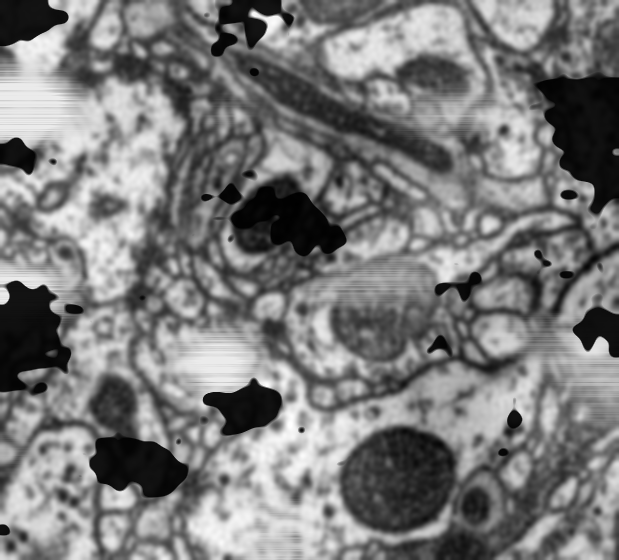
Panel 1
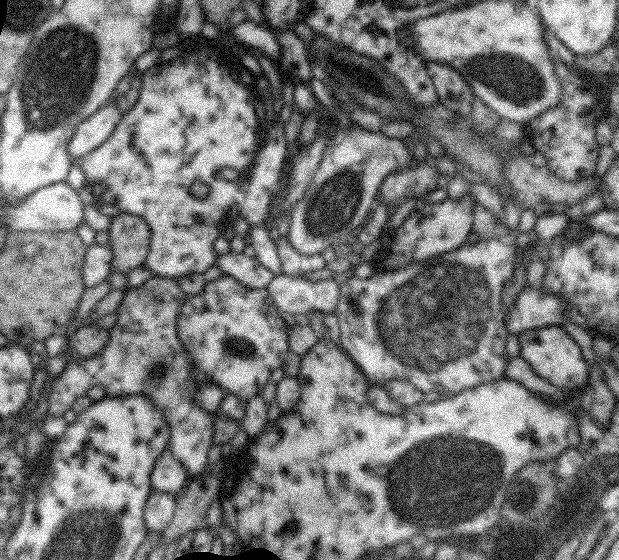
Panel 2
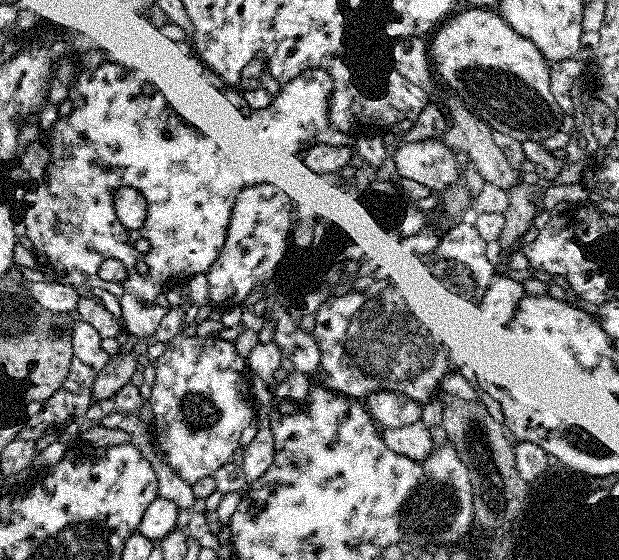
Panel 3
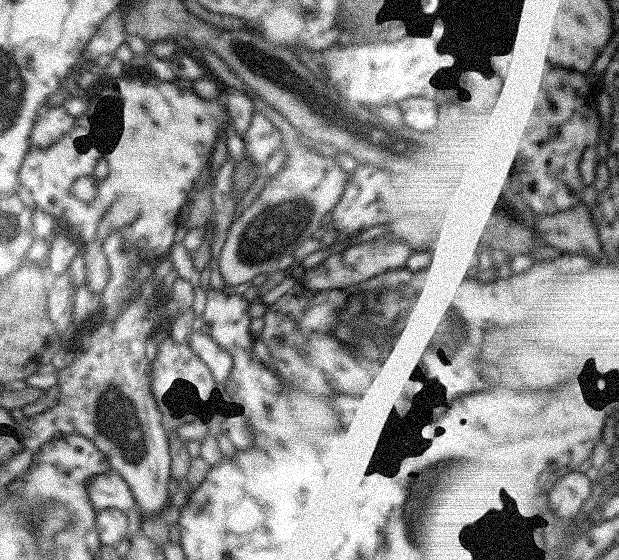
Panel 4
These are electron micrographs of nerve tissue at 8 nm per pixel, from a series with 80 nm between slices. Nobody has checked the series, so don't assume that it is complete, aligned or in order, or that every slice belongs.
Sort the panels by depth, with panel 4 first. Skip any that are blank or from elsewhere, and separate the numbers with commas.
4, 1, 2, 3

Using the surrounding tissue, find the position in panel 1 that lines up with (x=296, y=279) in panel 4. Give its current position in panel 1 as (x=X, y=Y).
(x=302, y=271)

